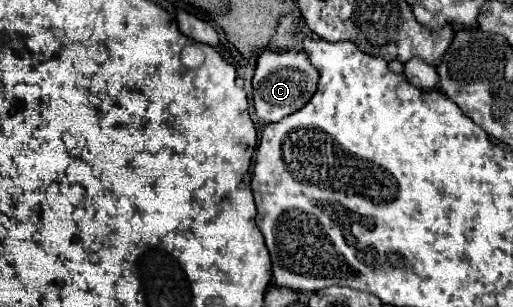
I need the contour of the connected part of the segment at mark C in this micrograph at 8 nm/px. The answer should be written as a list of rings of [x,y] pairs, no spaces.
[[[266,49],[258,55],[256,59],[256,69],[254,69],[254,77],[252,77],[252,87],[254,87],[254,109],[256,115],[266,121],[280,121],[286,115],[302,109],[312,95],[316,93],[316,85],[318,85],[320,73],[316,71],[316,67],[312,67],[310,59],[304,55],[304,49],[290,49],[290,51],[272,51]]]

